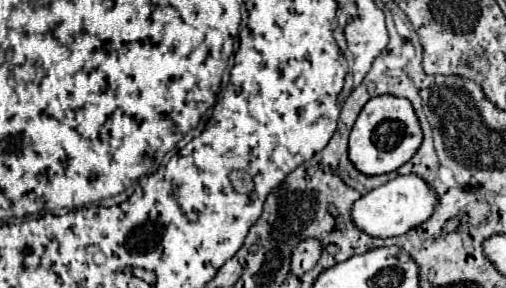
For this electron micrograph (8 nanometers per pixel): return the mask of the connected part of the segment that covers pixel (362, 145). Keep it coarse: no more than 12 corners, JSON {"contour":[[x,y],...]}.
{"contour":[[371,98],[349,136],[367,176],[409,162],[423,130],[407,98]]}

